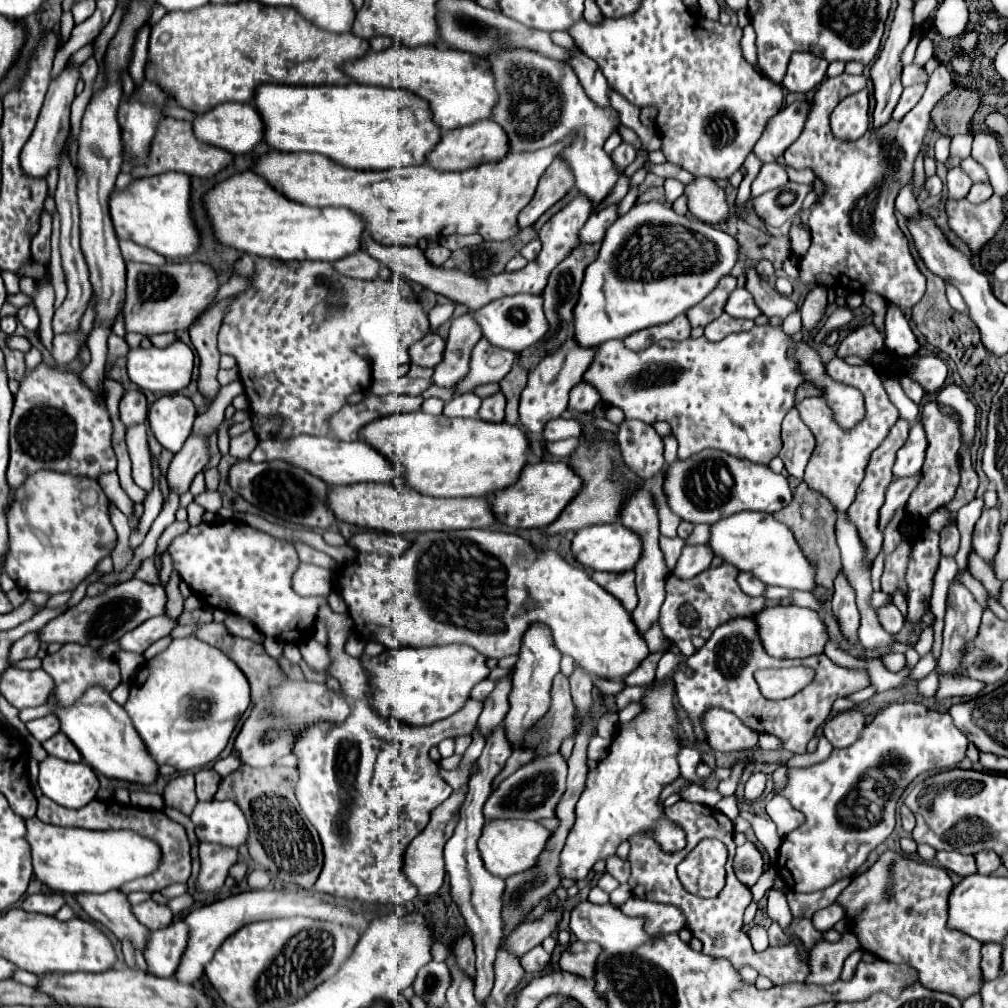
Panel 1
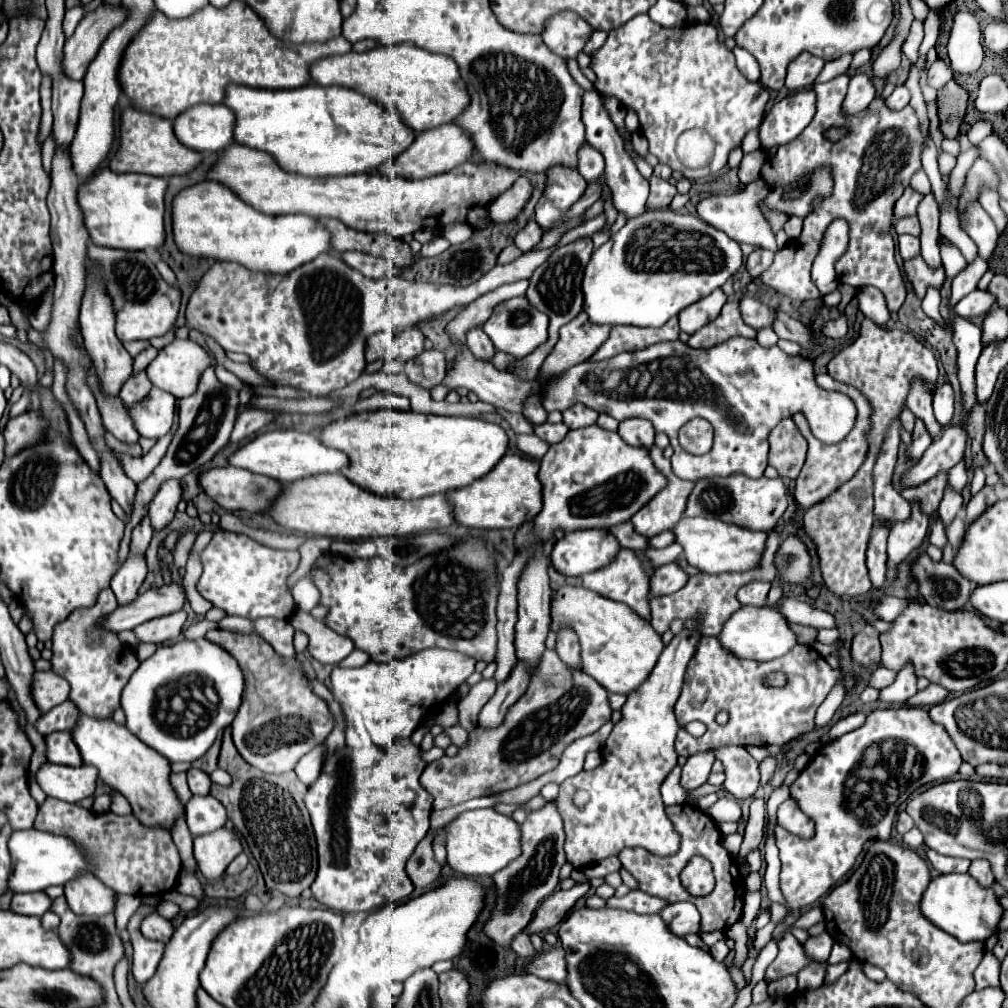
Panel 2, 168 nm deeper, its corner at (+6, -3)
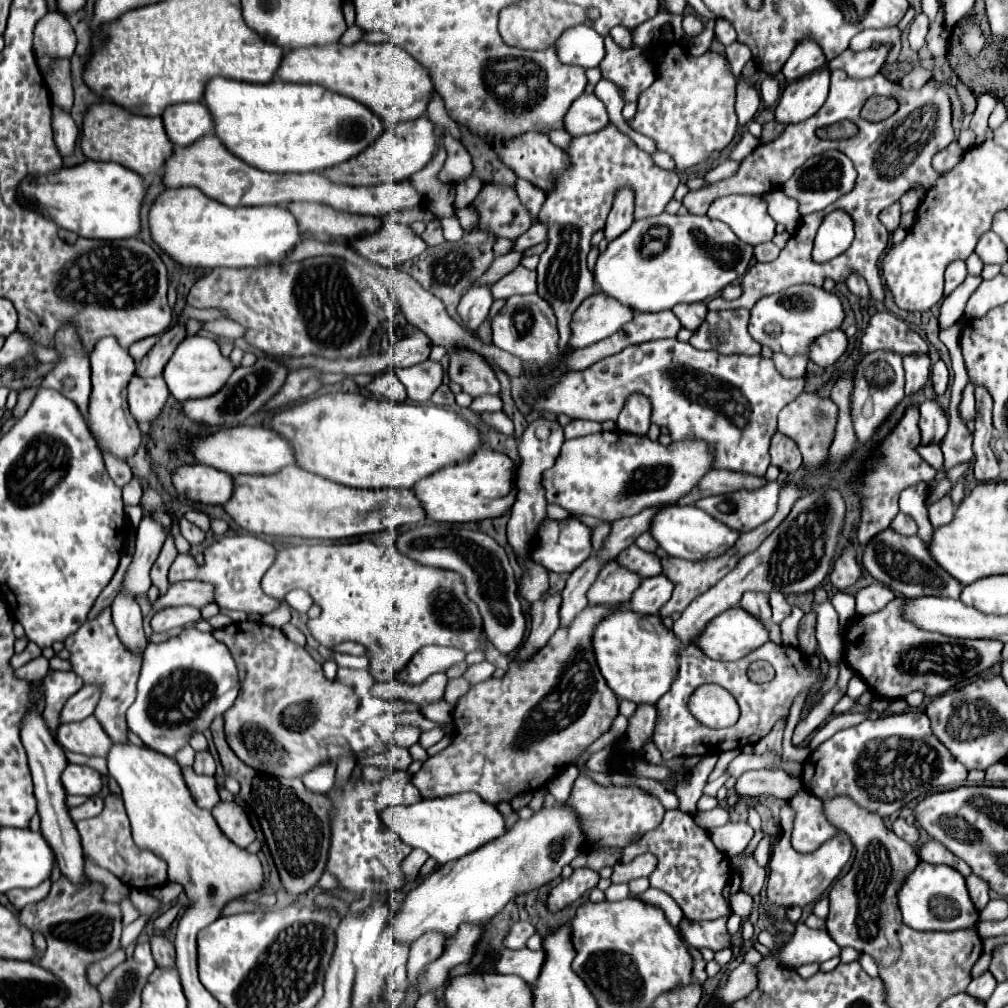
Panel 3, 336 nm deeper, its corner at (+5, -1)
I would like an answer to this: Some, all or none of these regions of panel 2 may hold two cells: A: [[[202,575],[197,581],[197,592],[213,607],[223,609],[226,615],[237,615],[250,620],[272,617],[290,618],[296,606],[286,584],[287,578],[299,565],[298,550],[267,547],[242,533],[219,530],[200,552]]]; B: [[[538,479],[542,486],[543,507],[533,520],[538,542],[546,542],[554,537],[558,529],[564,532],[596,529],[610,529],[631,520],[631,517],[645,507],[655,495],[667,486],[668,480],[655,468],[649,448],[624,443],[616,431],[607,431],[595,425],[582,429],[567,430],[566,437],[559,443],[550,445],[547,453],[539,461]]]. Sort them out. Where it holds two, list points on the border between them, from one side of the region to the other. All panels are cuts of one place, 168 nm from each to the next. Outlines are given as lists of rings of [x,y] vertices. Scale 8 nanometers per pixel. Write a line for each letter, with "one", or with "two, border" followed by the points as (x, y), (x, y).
A: one
B: one

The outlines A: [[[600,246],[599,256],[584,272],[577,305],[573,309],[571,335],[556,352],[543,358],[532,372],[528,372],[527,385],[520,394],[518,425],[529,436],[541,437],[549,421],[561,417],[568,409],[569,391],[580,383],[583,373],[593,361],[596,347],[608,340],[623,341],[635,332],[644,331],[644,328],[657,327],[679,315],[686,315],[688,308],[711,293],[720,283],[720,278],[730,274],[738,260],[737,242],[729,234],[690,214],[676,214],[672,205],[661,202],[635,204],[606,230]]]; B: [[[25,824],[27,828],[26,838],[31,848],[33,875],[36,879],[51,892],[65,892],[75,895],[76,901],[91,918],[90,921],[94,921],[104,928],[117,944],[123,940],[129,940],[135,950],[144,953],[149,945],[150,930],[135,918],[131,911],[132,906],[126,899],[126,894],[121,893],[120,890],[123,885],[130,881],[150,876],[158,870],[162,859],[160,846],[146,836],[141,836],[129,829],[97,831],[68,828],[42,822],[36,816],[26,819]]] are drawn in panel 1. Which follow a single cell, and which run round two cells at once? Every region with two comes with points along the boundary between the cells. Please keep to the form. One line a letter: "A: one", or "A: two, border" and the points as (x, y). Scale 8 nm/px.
A: two, border (571, 334), (573, 339), (582, 347), (595, 348)
B: two, border (119, 891), (114, 889), (102, 893), (79, 892), (75, 896)

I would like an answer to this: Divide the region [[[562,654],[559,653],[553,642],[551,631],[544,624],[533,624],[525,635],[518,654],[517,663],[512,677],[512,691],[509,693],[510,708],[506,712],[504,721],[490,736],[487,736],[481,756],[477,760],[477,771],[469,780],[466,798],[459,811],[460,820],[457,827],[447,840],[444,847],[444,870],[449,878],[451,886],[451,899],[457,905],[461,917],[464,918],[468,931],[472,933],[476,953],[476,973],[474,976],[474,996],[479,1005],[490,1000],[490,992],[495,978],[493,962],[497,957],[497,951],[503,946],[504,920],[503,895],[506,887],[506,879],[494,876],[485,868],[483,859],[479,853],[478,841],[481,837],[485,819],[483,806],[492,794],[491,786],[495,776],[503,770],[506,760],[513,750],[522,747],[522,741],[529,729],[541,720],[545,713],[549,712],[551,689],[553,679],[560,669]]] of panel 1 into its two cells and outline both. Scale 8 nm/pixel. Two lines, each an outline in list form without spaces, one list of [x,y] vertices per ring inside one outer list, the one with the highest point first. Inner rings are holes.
[[[533,624],[525,635],[518,654],[517,663],[514,667],[512,677],[512,691],[509,693],[510,708],[504,718],[504,731],[512,750],[522,747],[522,741],[529,729],[541,720],[545,713],[549,712],[551,689],[553,679],[560,669],[562,654],[559,653],[553,642],[551,631],[544,624]]]
[[[502,722],[497,729],[494,729],[493,733],[490,733],[490,736],[487,736],[481,756],[477,760],[477,771],[472,774],[468,783],[466,798],[459,811],[460,820],[458,820],[453,835],[445,843],[443,854],[444,870],[451,886],[451,899],[457,905],[457,909],[459,909],[461,917],[464,918],[468,931],[472,933],[475,943],[474,996],[479,1005],[490,1000],[490,992],[495,978],[493,962],[496,960],[500,946],[503,946],[505,937],[502,912],[506,879],[494,876],[485,868],[479,853],[478,841],[486,822],[483,817],[483,806],[492,794],[491,786],[493,786],[495,776],[503,770],[505,761],[512,752]]]

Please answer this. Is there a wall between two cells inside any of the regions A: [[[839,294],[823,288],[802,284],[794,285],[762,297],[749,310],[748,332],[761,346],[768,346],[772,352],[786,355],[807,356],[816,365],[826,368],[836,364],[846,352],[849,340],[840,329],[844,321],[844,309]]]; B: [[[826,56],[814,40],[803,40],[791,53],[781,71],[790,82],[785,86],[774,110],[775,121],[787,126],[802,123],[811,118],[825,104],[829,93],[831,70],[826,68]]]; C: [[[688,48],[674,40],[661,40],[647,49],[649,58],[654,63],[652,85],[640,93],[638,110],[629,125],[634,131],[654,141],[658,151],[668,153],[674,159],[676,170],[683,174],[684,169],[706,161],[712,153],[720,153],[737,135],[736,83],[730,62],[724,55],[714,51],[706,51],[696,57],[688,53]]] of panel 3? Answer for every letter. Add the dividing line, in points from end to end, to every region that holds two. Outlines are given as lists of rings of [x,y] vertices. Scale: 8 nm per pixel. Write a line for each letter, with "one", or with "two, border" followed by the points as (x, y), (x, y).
A: two, border (839, 328), (816, 336), (807, 347), (807, 355)
B: two, border (825, 66), (798, 80), (790, 82)
C: one

